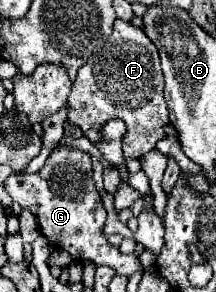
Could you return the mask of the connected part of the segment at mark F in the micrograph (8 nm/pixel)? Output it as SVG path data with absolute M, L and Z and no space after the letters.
M118 18L106 48L102 48L100 54L90 56L90 60L78 70L72 92L66 100L68 122L78 126L94 144L100 138L100 128L108 120L122 118L126 122L126 134L122 140L124 158L140 158L144 152L150 152L162 136L166 136L166 126L170 124L162 90L164 78L156 46L144 30Z

